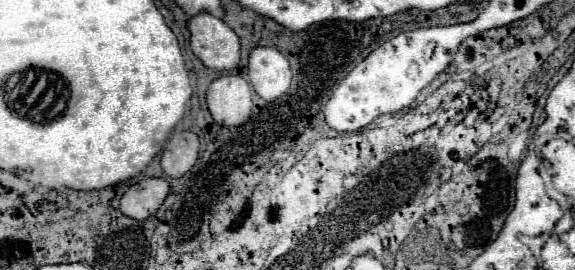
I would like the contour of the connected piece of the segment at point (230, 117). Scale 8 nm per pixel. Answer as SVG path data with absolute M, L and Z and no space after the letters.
M227 74L211 82L207 104L221 126L241 126L251 114L251 86L239 74Z

